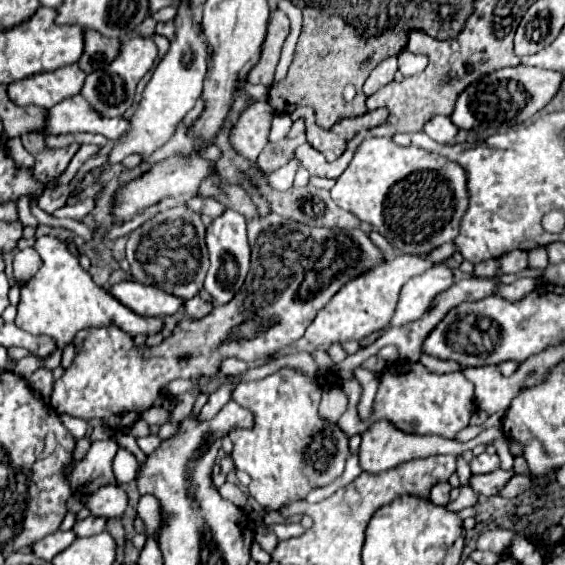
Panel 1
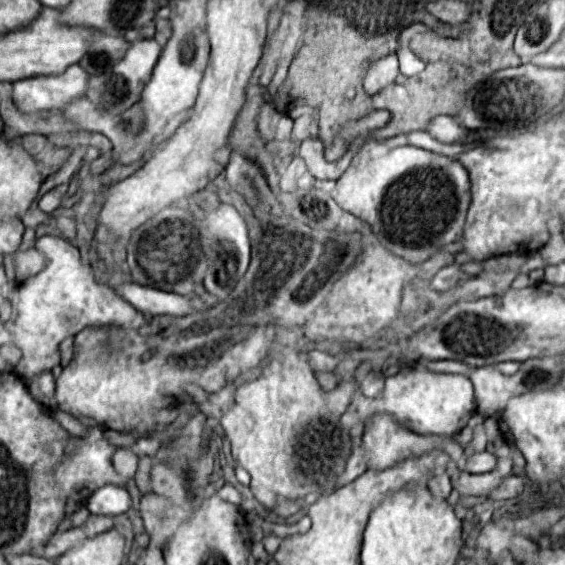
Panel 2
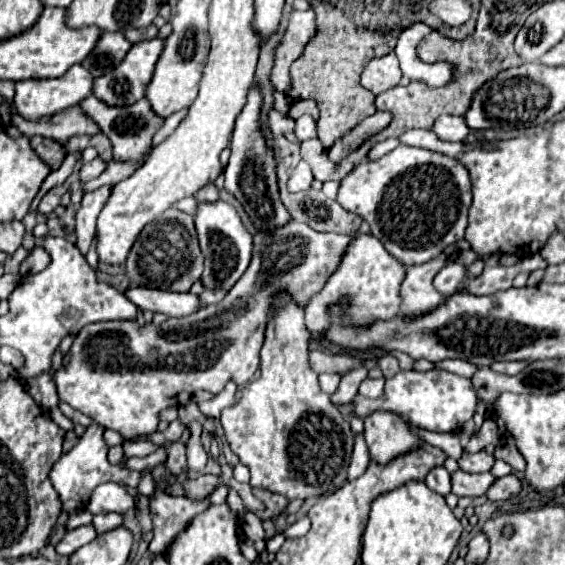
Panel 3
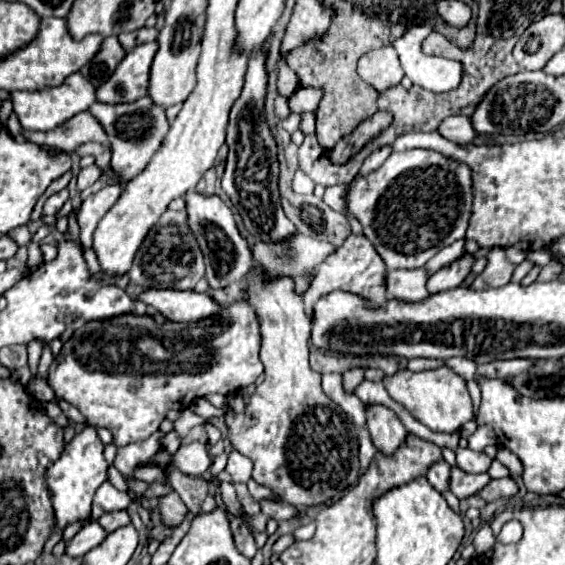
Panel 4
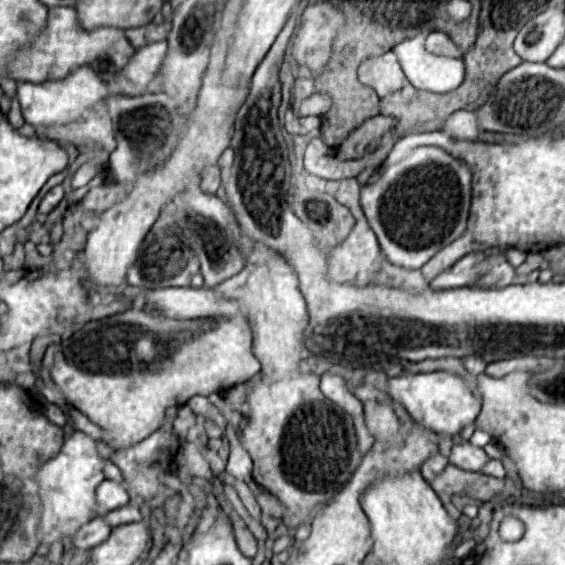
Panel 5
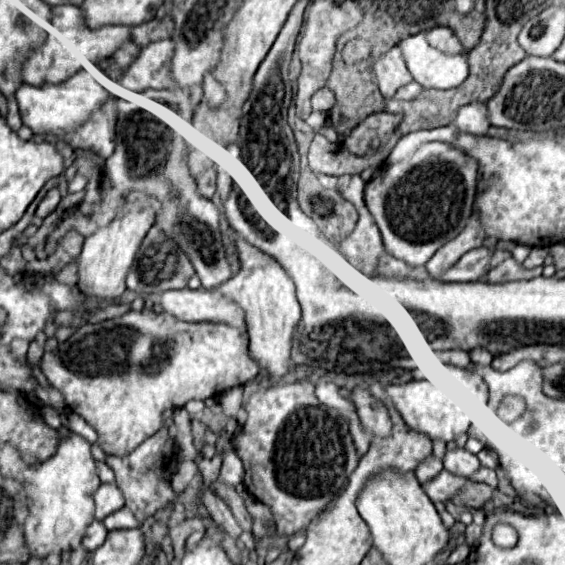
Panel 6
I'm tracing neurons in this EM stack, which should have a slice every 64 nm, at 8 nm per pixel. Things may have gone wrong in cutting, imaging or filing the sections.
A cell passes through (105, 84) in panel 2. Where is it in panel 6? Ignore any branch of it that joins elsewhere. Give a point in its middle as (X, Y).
(152, 71)

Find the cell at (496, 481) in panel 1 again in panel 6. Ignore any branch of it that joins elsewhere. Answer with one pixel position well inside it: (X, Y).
(445, 484)

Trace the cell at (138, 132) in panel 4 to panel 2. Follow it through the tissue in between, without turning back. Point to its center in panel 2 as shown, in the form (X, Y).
(121, 129)

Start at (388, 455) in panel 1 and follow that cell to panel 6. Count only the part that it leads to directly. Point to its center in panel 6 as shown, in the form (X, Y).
(377, 421)

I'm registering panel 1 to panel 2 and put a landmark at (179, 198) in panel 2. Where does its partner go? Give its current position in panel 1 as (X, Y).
(179, 198)

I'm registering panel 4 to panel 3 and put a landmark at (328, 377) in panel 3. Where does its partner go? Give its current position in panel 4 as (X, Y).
(329, 376)

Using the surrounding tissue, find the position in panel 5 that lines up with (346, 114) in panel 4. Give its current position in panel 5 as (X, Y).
(348, 117)

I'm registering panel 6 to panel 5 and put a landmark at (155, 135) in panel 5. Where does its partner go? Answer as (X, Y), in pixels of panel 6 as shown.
(151, 139)

